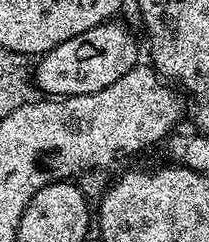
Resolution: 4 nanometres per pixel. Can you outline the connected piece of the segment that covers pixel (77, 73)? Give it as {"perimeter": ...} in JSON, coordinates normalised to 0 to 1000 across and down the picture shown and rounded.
{"perimeter":[[[550,87],[493,91],[459,116],[421,116],[421,132],[383,132],[383,149],[344,149],[344,165],[306,165],[306,182],[268,182],[225,223],[177,244],[182,277],[153,289],[153,335],[187,376],[220,397],[364,397],[435,388],[478,364],[507,364],[593,298],[665,269],[660,174],[584,107]]]}

